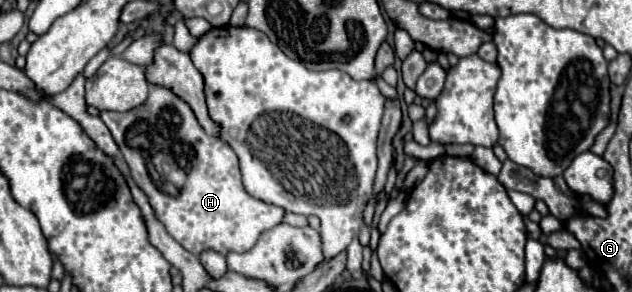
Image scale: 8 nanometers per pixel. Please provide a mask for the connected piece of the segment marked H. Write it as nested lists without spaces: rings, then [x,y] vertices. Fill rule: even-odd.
[[[153,85],[143,105],[125,113],[103,111],[101,119],[119,145],[133,181],[147,193],[157,219],[189,253],[245,253],[257,243],[261,231],[283,221],[285,209],[259,201],[243,189],[235,151],[207,135],[191,107],[171,91]]]

